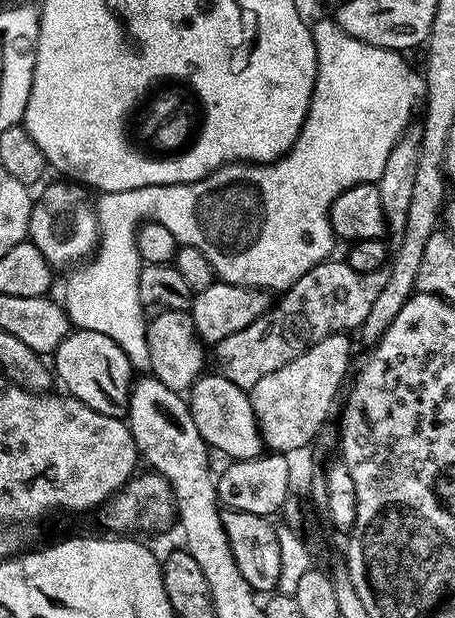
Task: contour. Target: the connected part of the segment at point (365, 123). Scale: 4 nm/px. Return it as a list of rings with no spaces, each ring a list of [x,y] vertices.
[[[336,21],[313,22],[311,26],[313,41],[315,42],[315,52],[317,53],[317,79],[313,87],[313,95],[309,101],[309,112],[305,115],[305,123],[301,125],[299,136],[295,144],[276,162],[263,162],[254,164],[252,162],[230,162],[227,166],[220,166],[215,172],[211,172],[203,180],[195,180],[187,184],[167,184],[166,186],[149,186],[146,190],[128,190],[125,192],[125,211],[130,216],[145,214],[148,221],[163,224],[163,228],[171,228],[171,236],[175,236],[182,246],[194,246],[207,256],[211,264],[214,275],[227,285],[239,285],[253,287],[256,290],[266,290],[268,292],[284,292],[290,286],[294,286],[304,274],[311,272],[319,263],[326,261],[333,250],[335,235],[331,228],[329,213],[331,204],[347,188],[355,188],[364,182],[376,184],[383,176],[383,168],[387,165],[387,156],[391,153],[391,148],[399,140],[399,136],[414,121],[413,109],[418,109],[419,103],[425,96],[425,80],[420,73],[417,74],[405,63],[406,55],[396,50],[384,50],[378,46],[372,46],[366,42],[355,40],[355,36],[347,36],[343,28],[339,28]]]

